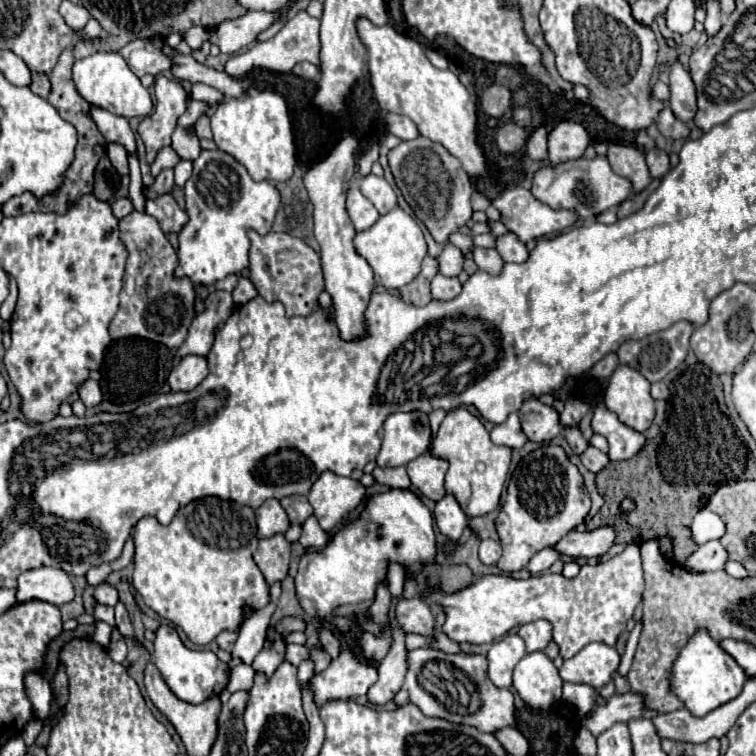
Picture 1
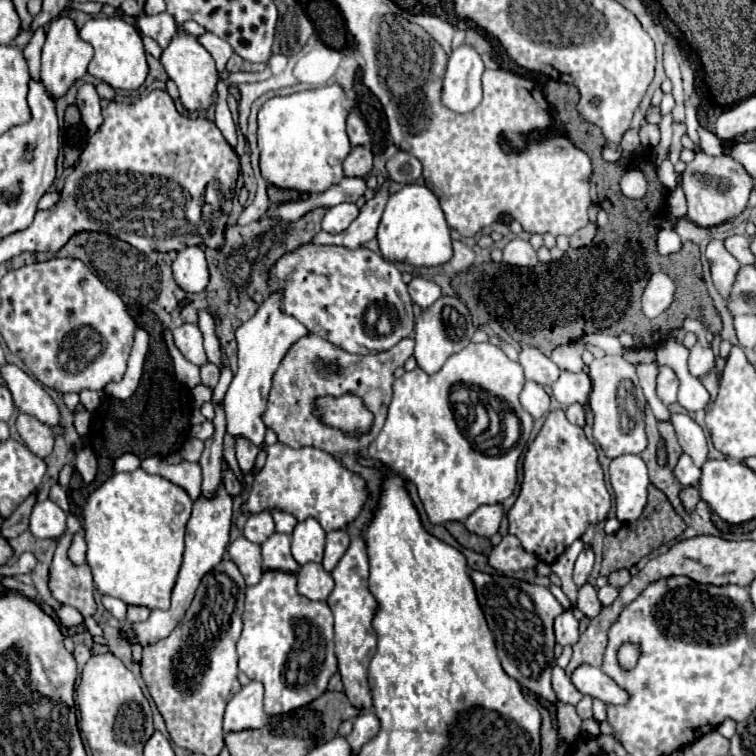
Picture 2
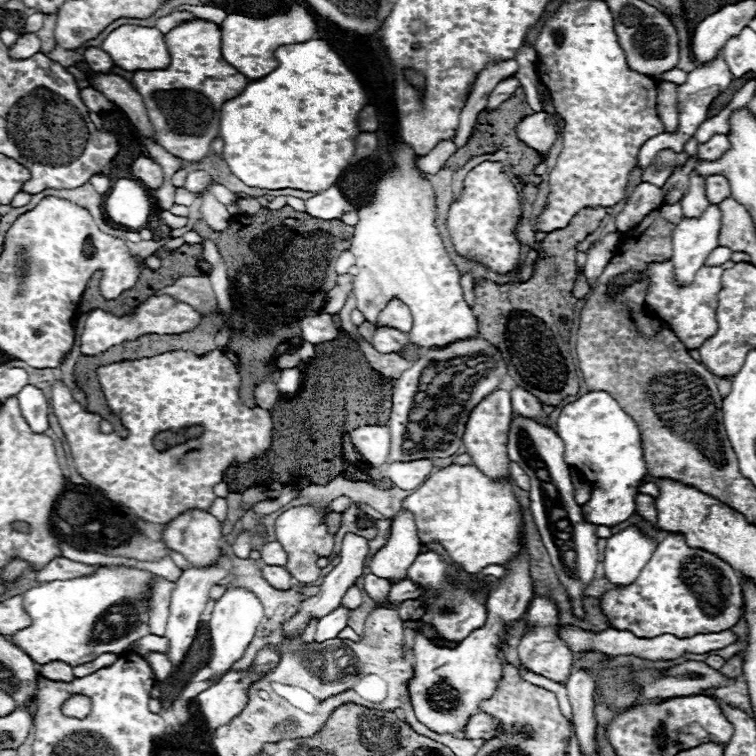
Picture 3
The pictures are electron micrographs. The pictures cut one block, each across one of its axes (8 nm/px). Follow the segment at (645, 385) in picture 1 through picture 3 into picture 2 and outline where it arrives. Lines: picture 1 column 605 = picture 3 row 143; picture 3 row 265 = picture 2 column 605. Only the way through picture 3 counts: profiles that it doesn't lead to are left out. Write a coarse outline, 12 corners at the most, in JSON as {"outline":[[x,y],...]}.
{"outline":[[622,356],[590,364],[594,440],[610,458],[646,448],[646,400]]}

